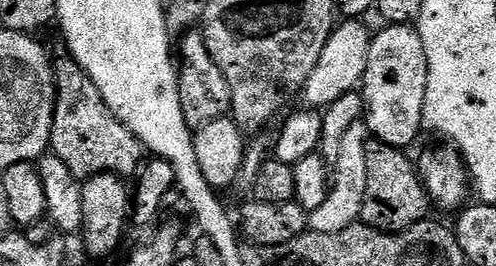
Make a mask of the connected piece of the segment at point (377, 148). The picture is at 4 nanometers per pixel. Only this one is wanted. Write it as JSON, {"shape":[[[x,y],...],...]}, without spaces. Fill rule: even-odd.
{"shape":[[[377,139],[367,140],[364,159],[368,166],[368,191],[364,191],[361,224],[382,233],[399,233],[431,216],[432,202],[426,193],[421,176],[413,160],[405,157],[397,145]]]}

